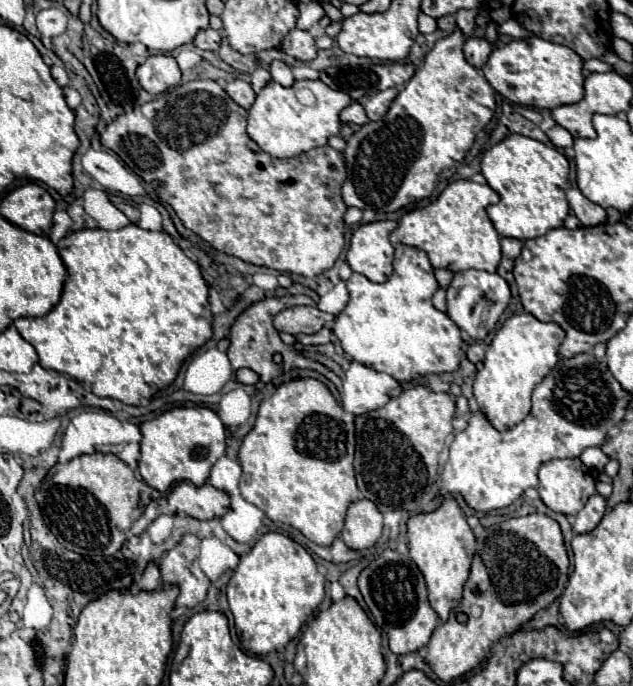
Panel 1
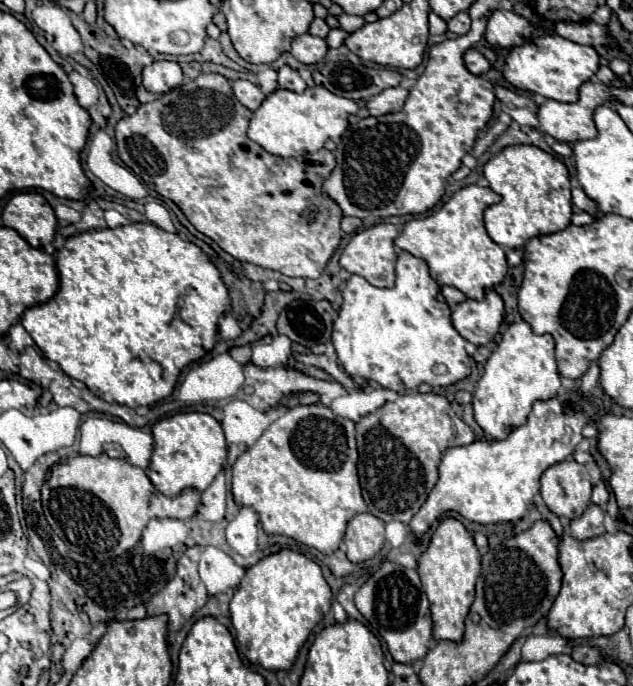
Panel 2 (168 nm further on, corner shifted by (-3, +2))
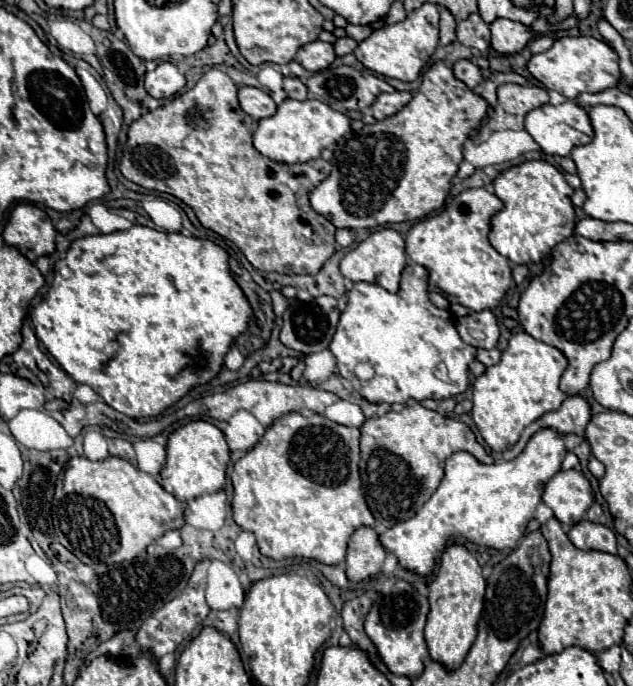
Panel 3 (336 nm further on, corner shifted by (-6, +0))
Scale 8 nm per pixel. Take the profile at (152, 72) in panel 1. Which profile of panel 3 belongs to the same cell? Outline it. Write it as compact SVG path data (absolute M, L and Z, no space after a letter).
M161 62L153 72L145 74L145 90L153 98L171 98L185 86L185 76L171 62Z

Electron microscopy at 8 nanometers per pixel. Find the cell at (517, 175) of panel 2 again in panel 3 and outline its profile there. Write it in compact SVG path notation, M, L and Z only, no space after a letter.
M527 160L507 168L495 180L495 194L505 208L491 218L489 242L513 264L539 262L549 250L569 238L575 228L575 208L571 204L573 188L561 170L545 160Z

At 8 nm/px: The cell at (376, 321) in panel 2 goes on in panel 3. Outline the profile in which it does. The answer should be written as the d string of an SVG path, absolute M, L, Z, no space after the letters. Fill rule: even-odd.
M407 260L397 294L389 294L377 284L355 282L347 298L347 308L339 318L329 350L337 358L339 374L353 380L359 396L369 402L405 404L409 398L421 402L425 398L451 398L465 392L469 386L467 366L477 350L461 340L453 324L453 314L431 304L427 268ZM359 362L373 366L373 380L359 380L355 376L355 366ZM437 364L447 366L447 380L435 378L433 370Z

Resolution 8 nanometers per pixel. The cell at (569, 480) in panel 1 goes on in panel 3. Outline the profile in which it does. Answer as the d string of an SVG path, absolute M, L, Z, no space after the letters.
M561 470L545 484L543 502L553 510L561 524L571 526L585 518L593 504L593 490L583 472Z

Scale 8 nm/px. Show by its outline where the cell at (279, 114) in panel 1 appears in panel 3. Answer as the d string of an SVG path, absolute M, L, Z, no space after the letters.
M285 98L277 106L277 112L273 116L259 120L259 128L253 134L253 144L263 156L277 162L285 164L309 162L313 158L319 158L323 148L337 142L349 130L351 130L351 118L345 112L333 110L329 104L317 98L309 98L303 102Z

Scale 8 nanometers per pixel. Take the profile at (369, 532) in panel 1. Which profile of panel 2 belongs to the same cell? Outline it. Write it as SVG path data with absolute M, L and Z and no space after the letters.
M358 514L348 522L344 546L348 560L354 564L374 558L384 546L384 522L372 514Z

